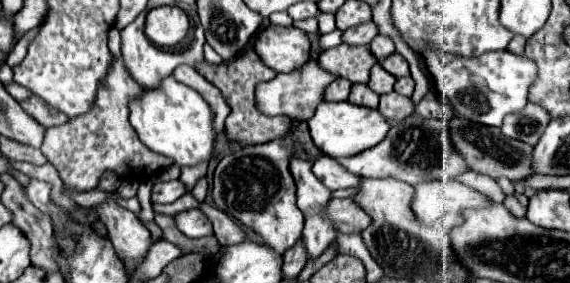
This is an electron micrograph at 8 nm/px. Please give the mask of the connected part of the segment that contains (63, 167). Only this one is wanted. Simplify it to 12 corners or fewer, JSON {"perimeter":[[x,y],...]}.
{"perimeter":[[122,58],[96,108],[46,130],[42,154],[64,186],[106,172],[148,180],[170,160],[130,128],[142,88]]}

